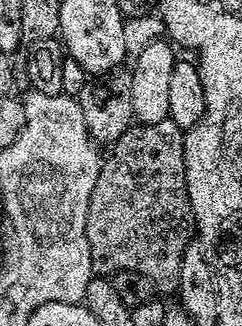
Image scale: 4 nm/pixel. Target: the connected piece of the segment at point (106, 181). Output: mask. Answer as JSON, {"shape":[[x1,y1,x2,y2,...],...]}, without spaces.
{"shape":[[170,118,159,120,159,124,147,124,142,126,134,124,130,126,129,131,119,140,112,143,113,150,101,163,99,180,95,180,95,188,91,192,91,200,87,208,87,244,91,248,91,258,93,271,99,276,112,276,119,271,135,271,152,280,154,287,158,290,176,291,179,278,179,270,182,268,183,252,190,243,185,241,185,202,189,199,187,184,185,183,185,136,186,131,180,130]]}

